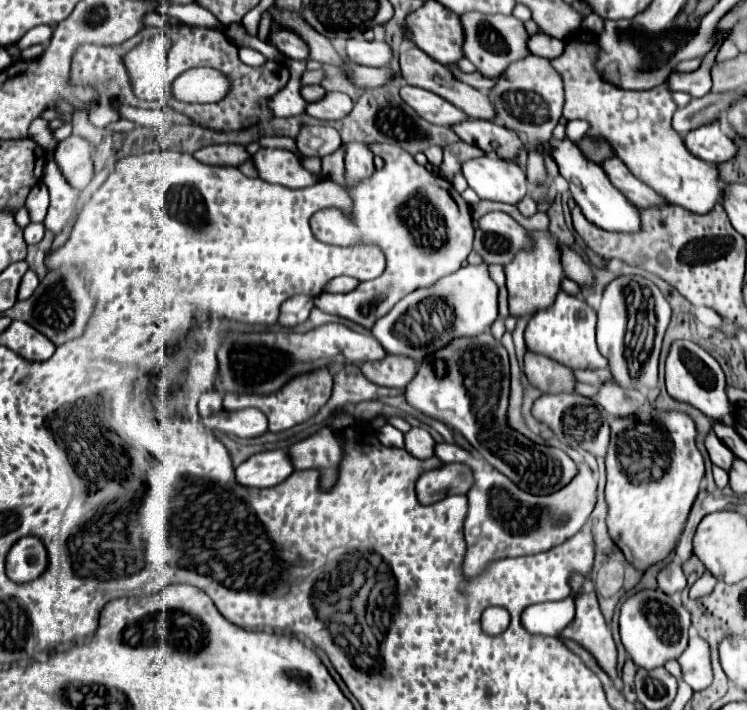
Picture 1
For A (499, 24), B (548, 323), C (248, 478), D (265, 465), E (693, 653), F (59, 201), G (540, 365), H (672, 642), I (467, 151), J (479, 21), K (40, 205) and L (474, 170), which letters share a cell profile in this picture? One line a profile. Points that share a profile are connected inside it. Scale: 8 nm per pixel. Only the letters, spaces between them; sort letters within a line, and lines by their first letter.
A J
B
C D
E
F
G
H
I
K
L

